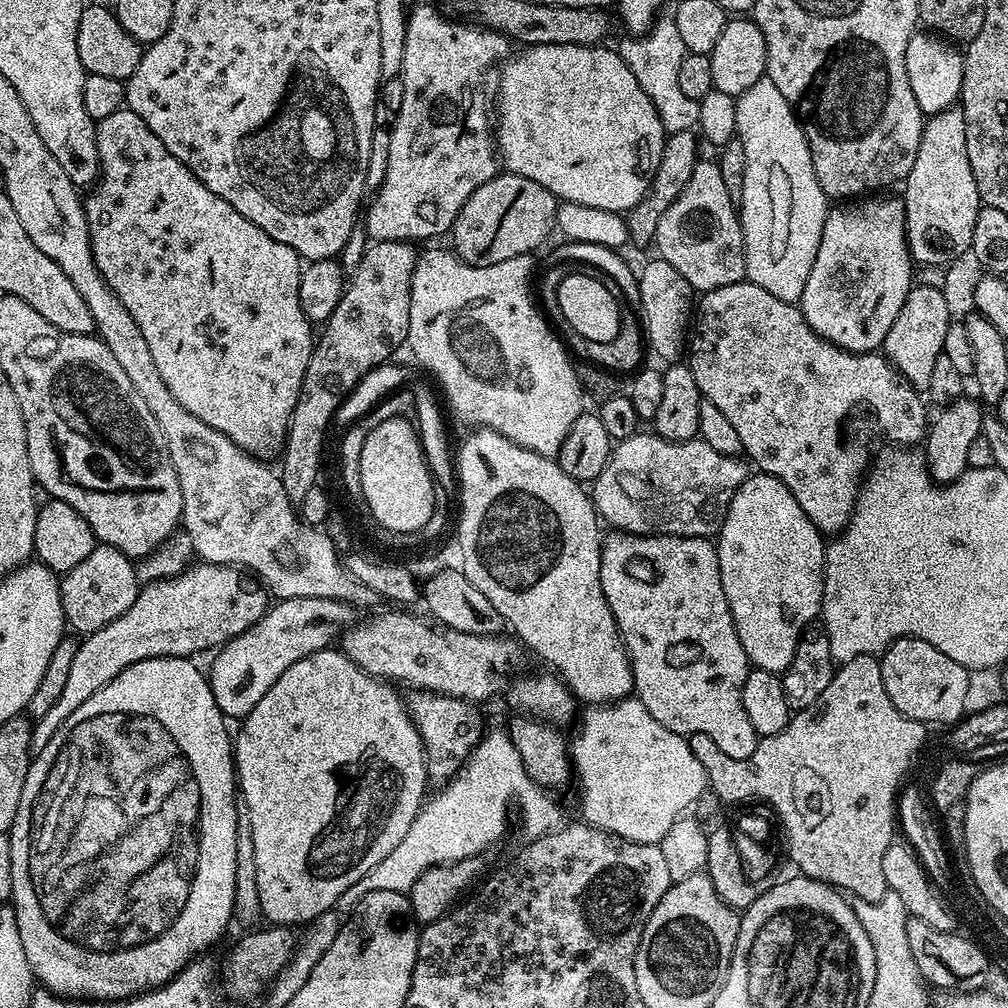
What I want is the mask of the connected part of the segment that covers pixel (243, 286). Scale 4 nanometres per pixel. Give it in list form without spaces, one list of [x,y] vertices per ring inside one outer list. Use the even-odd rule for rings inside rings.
[[[125,106],[119,108],[110,118],[102,118],[96,125],[96,149],[100,159],[100,175],[94,187],[83,197],[84,214],[88,223],[90,234],[90,246],[94,254],[94,262],[102,274],[102,278],[114,290],[114,294],[130,310],[130,318],[138,322],[138,330],[146,338],[146,346],[150,346],[150,354],[154,358],[154,366],[158,366],[158,374],[162,376],[162,382],[166,384],[166,390],[178,400],[178,402],[194,414],[194,418],[202,418],[206,426],[214,426],[234,446],[238,446],[243,452],[256,457],[257,460],[272,462],[283,453],[284,439],[288,437],[288,424],[292,420],[292,412],[296,409],[296,403],[302,390],[302,382],[306,374],[306,366],[310,362],[310,354],[314,347],[314,325],[312,321],[302,314],[298,302],[298,282],[302,271],[302,258],[293,248],[282,242],[274,242],[266,230],[254,226],[230,202],[218,198],[214,190],[206,190],[200,179],[191,172],[162,142],[158,142],[158,134],[138,118]]]

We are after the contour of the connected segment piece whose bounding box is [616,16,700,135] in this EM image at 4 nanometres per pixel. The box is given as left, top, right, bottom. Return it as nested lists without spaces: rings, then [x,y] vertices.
[[[659,17],[645,34],[626,36],[626,39],[616,46],[616,51],[626,62],[626,66],[629,66],[639,86],[646,91],[647,97],[654,103],[665,133],[672,135],[693,131],[697,127],[700,103],[683,94],[678,85],[679,67],[682,66],[687,52],[673,17]]]

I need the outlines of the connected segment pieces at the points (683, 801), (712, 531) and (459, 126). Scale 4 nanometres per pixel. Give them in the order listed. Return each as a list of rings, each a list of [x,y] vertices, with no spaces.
[[[635,698],[585,707],[579,724],[576,737],[570,740],[570,755],[575,783],[580,783],[583,823],[593,824],[603,832],[621,836],[630,842],[659,844],[674,822],[681,819],[686,813],[684,811],[708,788],[706,770],[702,762],[694,758],[694,750],[690,750],[687,739],[666,730],[666,726],[653,718],[650,710],[646,710],[646,706]]]
[[[638,430],[613,447],[602,474],[591,481],[590,495],[597,517],[613,529],[647,533],[648,507],[656,504],[661,529],[671,529],[676,520],[679,535],[716,538],[738,486],[749,474],[749,465],[740,456],[718,454],[702,439],[667,440],[655,431]]]
[[[420,4],[414,7],[408,14],[408,25],[406,26],[406,58],[402,58],[402,70],[400,71],[400,81],[404,83],[404,93],[402,94],[402,110],[396,116],[396,121],[392,124],[392,137],[390,138],[390,150],[388,151],[388,161],[386,162],[386,178],[382,178],[380,187],[375,189],[372,206],[363,213],[362,222],[368,234],[369,241],[377,240],[432,240],[435,236],[451,233],[452,223],[458,218],[458,210],[482,186],[482,182],[490,182],[498,174],[498,153],[494,143],[494,120],[490,115],[490,92],[484,89],[484,79],[488,76],[488,71],[495,69],[497,65],[509,59],[508,44],[509,37],[503,36],[501,32],[494,32],[490,28],[482,28],[471,22],[461,22],[445,14],[439,7],[432,4]]]

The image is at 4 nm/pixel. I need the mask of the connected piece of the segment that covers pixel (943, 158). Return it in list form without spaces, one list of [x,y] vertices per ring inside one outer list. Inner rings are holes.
[[[953,106],[925,119],[922,138],[918,146],[918,158],[914,158],[914,166],[907,180],[903,181],[903,188],[902,199],[906,214],[908,253],[912,255],[917,265],[930,268],[949,266],[971,249],[974,222],[978,222],[978,214],[982,205],[978,186],[974,182],[974,170],[970,170],[970,157],[966,155],[966,118],[958,106]]]

